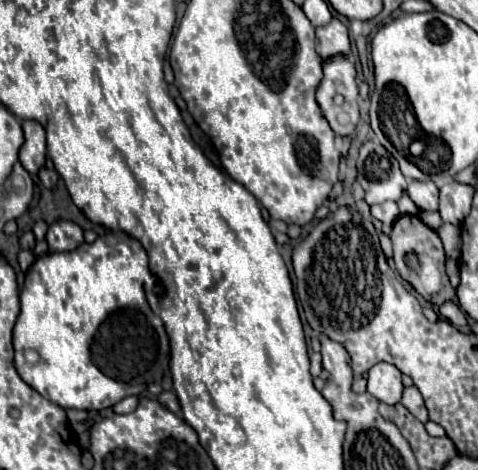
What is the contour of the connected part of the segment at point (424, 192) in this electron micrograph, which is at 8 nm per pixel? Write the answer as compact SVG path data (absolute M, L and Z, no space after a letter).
M412 180L408 186L408 196L420 210L438 210L438 194L434 182Z

